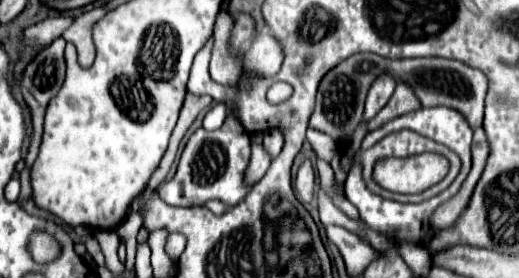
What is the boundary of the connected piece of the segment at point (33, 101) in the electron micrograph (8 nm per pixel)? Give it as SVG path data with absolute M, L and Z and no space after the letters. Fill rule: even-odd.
M58 38L54 40L48 48L44 48L24 70L24 76L22 76L22 82L20 82L20 90L22 90L22 96L30 108L30 116L32 116L32 136L30 136L30 146L28 146L28 154L24 158L26 162L26 168L30 168L38 156L38 146L40 146L40 138L42 138L42 122L44 122L44 112L46 112L46 106L50 102L50 98L60 90L62 82L64 82L64 70L66 70L66 64L64 64L64 38Z

